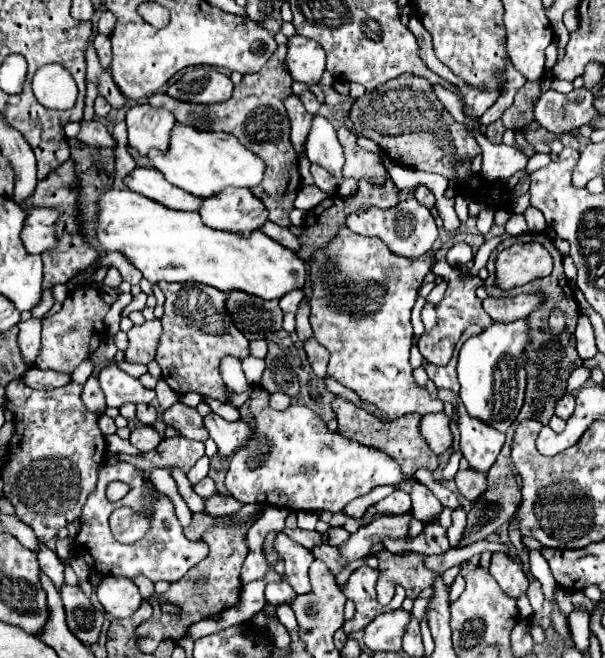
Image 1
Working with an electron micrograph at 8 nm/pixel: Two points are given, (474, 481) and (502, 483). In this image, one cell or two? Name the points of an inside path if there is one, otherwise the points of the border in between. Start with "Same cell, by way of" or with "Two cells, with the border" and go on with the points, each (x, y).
Two cells, with the border (472, 503), (486, 490), (486, 473)

